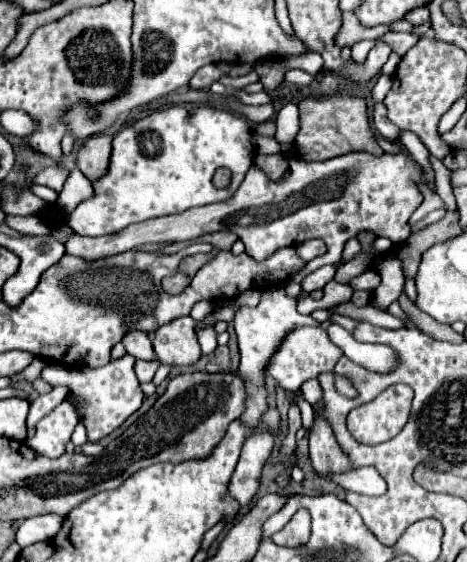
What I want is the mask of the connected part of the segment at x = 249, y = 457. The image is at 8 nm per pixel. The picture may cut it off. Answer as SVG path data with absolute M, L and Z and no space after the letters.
M256 434L256 436L250 436L248 442L244 442L240 460L228 484L230 496L240 506L248 506L252 496L256 494L258 482L260 482L258 480L260 470L272 452L272 446L274 446L274 438L270 434Z

